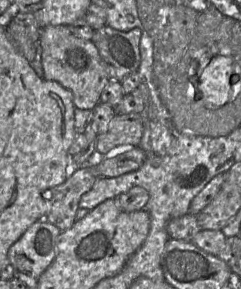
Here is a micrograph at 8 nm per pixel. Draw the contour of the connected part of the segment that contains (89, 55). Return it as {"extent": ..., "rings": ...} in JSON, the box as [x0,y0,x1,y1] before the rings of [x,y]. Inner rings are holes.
{"extent":[38,26,111,111],"rings":[[[46,26],[41,29],[38,44],[42,51],[43,78],[70,90],[75,108],[92,111],[111,80],[94,43],[75,36],[68,26]]]}

